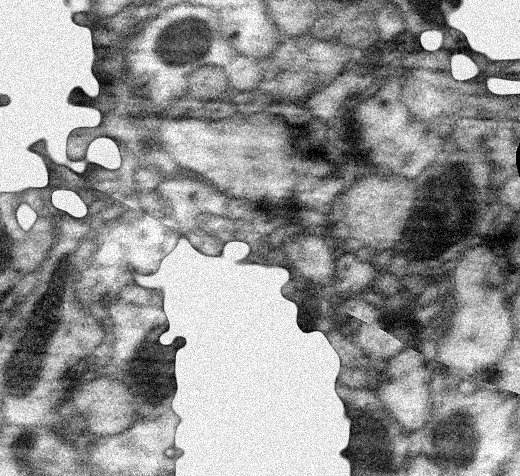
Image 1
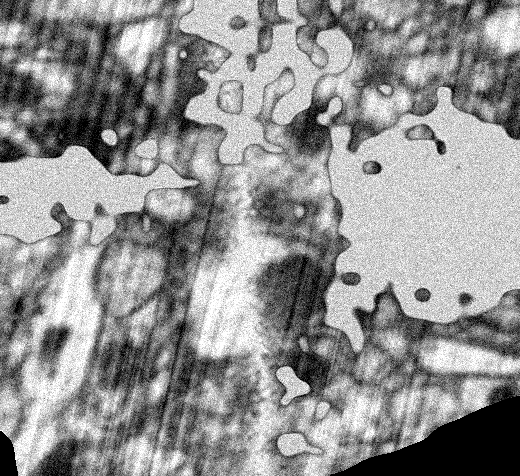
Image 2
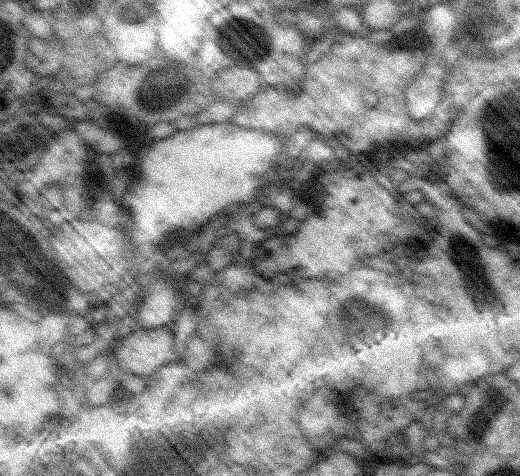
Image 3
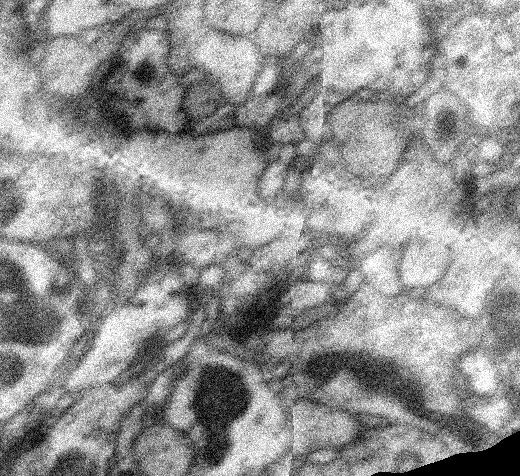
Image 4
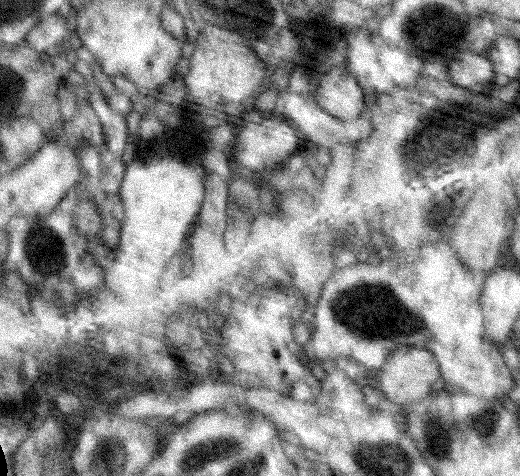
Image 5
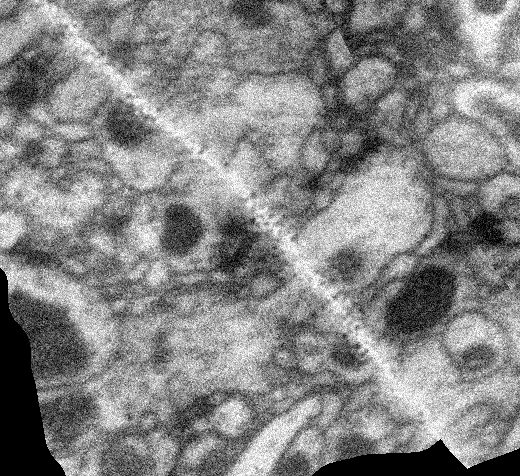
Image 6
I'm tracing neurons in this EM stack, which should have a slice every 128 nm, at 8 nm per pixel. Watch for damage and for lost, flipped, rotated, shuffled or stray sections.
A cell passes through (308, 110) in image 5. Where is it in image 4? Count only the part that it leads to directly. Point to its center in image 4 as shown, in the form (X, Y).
(380, 269)

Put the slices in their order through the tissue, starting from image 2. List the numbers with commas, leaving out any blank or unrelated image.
2, 6, 3, 1, 5, 4

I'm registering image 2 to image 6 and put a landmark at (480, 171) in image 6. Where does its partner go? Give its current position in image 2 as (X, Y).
(137, 301)

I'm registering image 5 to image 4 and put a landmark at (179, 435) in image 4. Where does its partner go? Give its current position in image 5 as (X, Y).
(393, 357)

